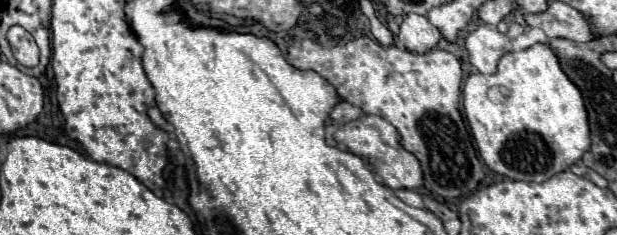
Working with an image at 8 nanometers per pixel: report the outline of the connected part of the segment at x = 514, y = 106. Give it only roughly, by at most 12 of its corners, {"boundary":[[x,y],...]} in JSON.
{"boundary":[[545,43],[471,65],[485,165],[547,181],[591,147],[579,87]]}

